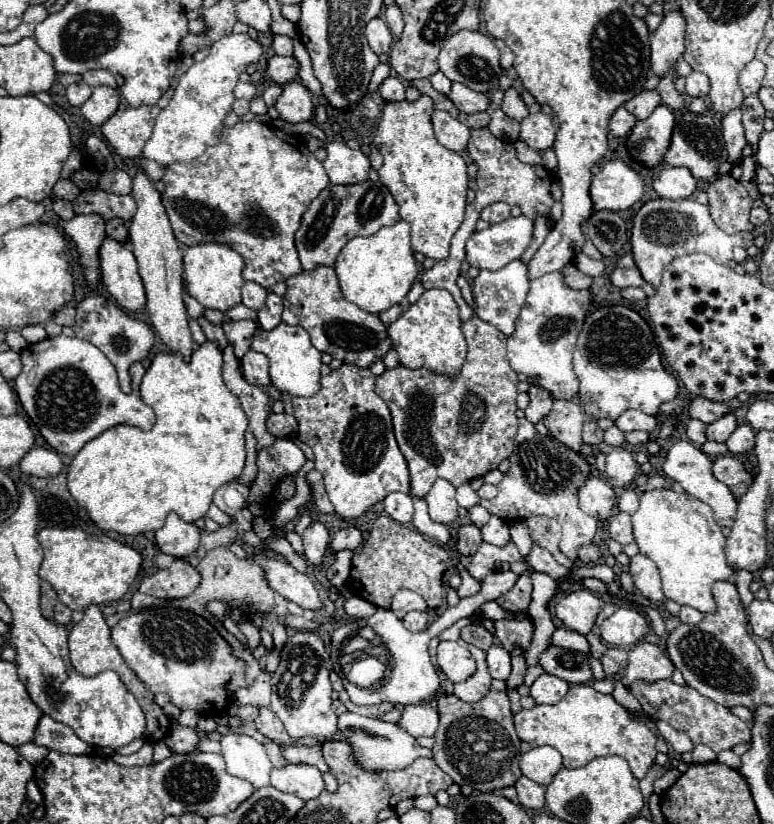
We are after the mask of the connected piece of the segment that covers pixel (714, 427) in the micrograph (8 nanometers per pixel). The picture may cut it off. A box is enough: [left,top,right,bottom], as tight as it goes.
[706,413,736,443]

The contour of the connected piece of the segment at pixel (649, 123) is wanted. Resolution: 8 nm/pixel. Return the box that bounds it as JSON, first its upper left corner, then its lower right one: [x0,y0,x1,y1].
[628,105,674,167]

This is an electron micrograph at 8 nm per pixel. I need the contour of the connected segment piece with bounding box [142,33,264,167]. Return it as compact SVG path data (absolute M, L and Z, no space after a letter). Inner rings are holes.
M230 33L218 39L210 47L210 55L204 61L194 63L180 77L174 97L170 99L168 107L162 109L156 117L152 137L146 141L142 157L168 167L172 163L188 163L200 157L206 147L218 145L220 133L224 129L224 119L232 111L232 103L236 99L232 91L238 83L238 77L242 71L246 71L250 63L256 63L262 53L262 45L250 39L250 35Z

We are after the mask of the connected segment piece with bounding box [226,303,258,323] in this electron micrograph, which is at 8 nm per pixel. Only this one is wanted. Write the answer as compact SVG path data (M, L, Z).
M234 305L228 313L226 313L230 319L252 319L252 321L256 321L258 323L258 313L256 311L252 311L252 309L248 309L246 305Z

